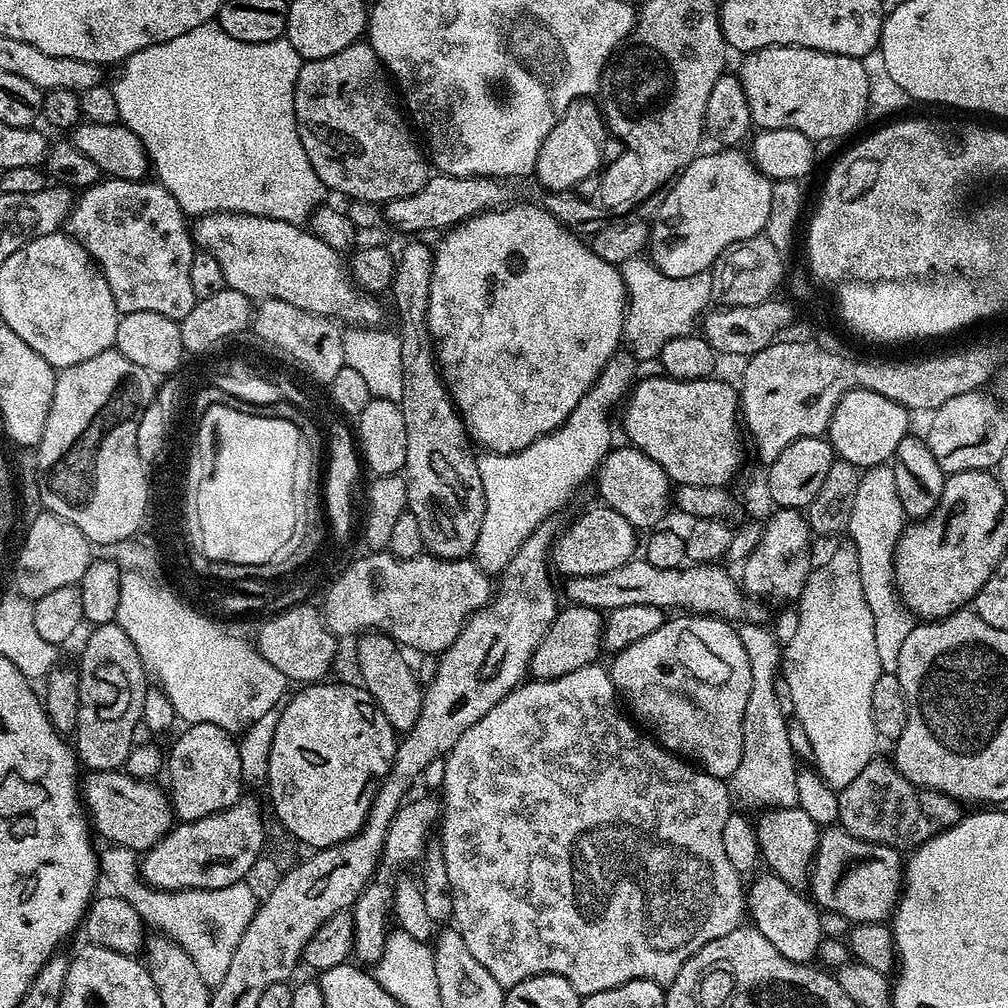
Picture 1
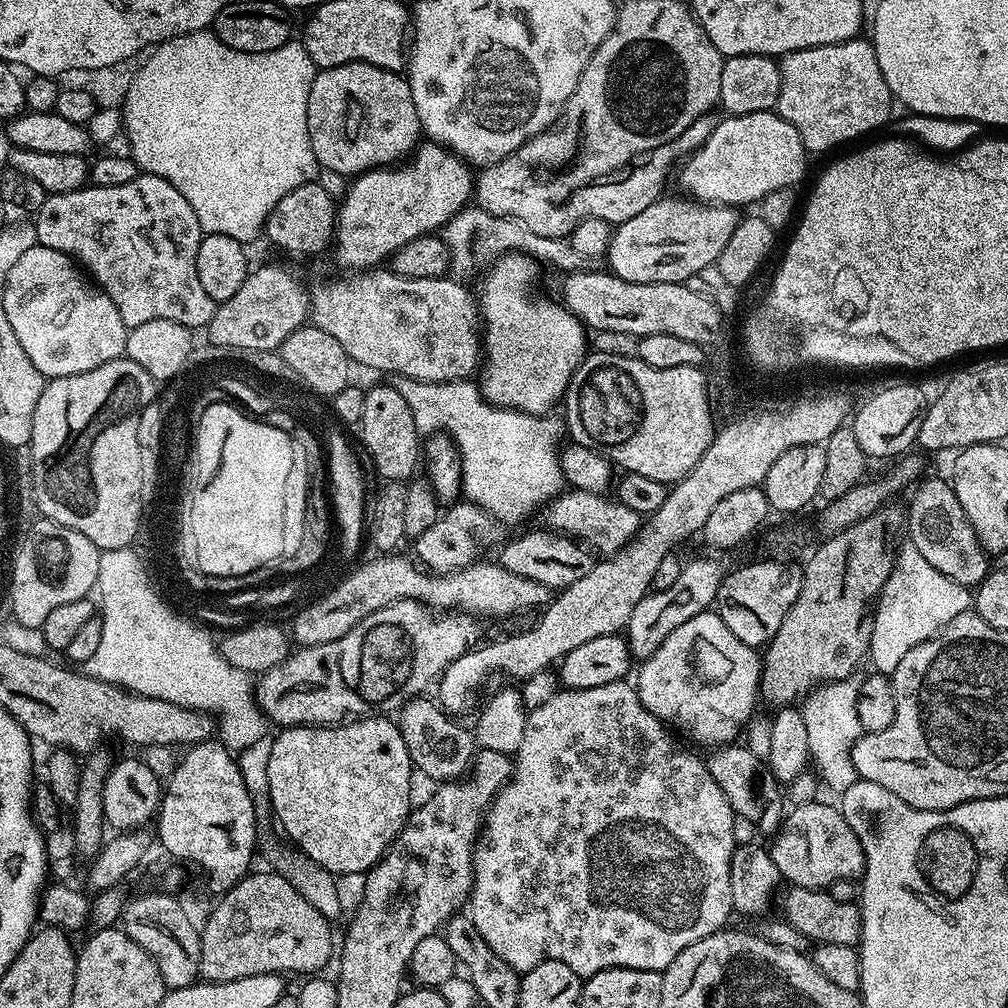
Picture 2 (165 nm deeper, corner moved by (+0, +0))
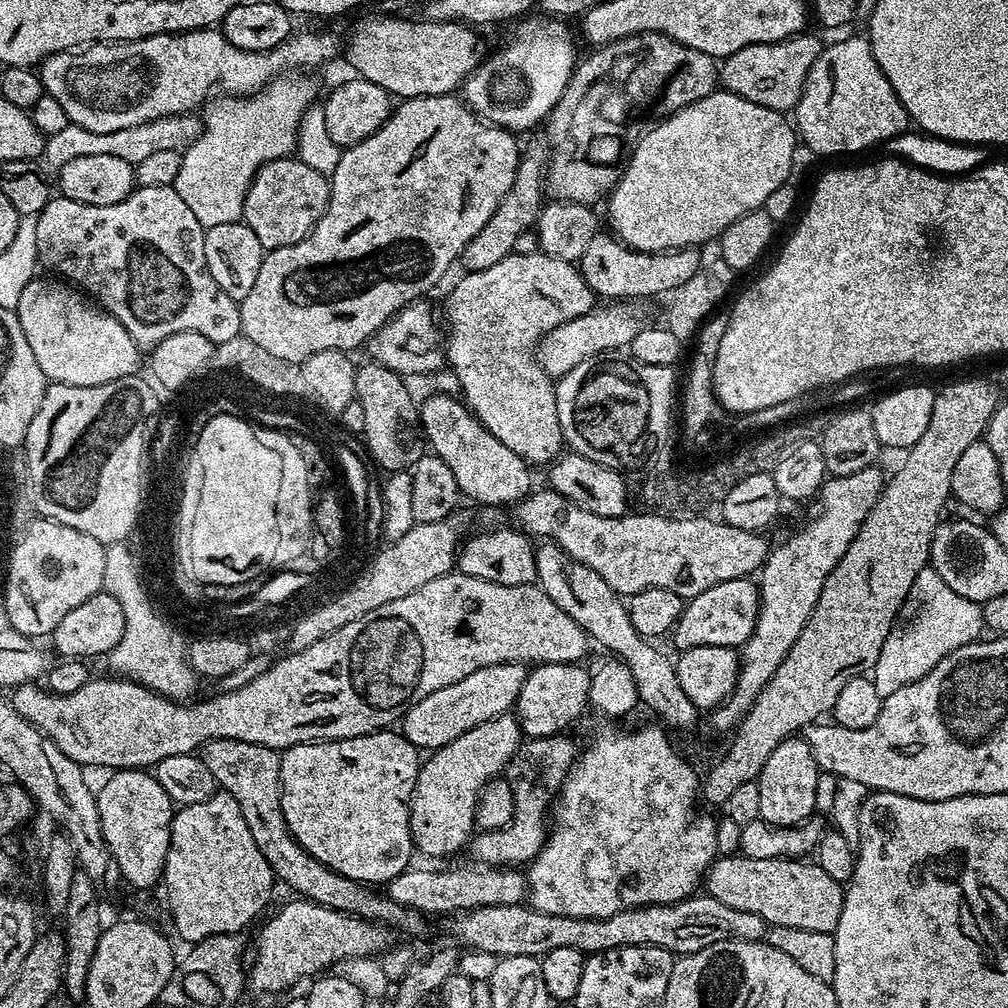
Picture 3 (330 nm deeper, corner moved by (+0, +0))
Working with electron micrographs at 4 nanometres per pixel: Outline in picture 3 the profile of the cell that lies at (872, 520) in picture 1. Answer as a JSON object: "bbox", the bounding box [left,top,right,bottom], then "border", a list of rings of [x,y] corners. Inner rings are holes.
{"bbox":[870,566,985,698],"border":[[[930,566],[924,568],[914,582],[914,586],[908,595],[907,611],[912,611],[912,617],[903,624],[897,623],[892,632],[882,642],[882,650],[878,654],[878,662],[873,666],[870,676],[876,682],[876,689],[881,698],[894,694],[896,690],[902,690],[902,686],[912,684],[918,678],[930,674],[946,654],[958,650],[958,646],[966,646],[970,642],[981,639],[985,635],[984,609],[981,605],[975,604],[970,598],[962,598],[946,586],[946,582],[940,580],[940,576]]]}

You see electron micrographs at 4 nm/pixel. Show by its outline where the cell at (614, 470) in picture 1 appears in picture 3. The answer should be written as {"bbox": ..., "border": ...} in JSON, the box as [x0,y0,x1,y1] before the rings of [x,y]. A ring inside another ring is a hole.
{"bbox":[444,250,594,466],"border":[[[539,250],[535,252],[515,251],[511,256],[502,258],[502,262],[498,262],[498,266],[490,266],[490,270],[464,272],[461,277],[461,280],[453,286],[452,293],[449,294],[448,301],[444,304],[444,316],[448,319],[448,328],[446,324],[447,367],[449,369],[452,367],[452,372],[456,375],[456,380],[460,383],[461,390],[464,391],[462,394],[466,399],[467,405],[479,417],[480,423],[484,425],[484,428],[490,430],[490,434],[494,434],[494,438],[498,438],[498,442],[502,442],[502,446],[510,446],[510,450],[514,450],[514,454],[518,454],[521,458],[528,461],[529,465],[536,466],[536,464],[544,463],[547,465],[561,455],[565,443],[564,435],[558,422],[558,414],[556,413],[556,386],[553,377],[544,371],[543,363],[538,359],[538,345],[548,332],[558,326],[562,326],[564,322],[570,322],[574,318],[592,311],[594,307],[594,301],[592,301],[594,299],[593,290],[587,281],[584,280],[584,275],[581,274],[579,267],[573,261],[554,258]]]}

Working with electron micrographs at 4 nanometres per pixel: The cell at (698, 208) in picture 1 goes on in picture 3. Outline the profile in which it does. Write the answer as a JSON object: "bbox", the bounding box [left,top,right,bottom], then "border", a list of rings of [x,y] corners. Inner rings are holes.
{"bbox":[578,230,702,302],"border":[[[601,230],[596,233],[594,242],[586,246],[586,254],[582,254],[578,267],[593,293],[599,297],[609,296],[607,299],[612,302],[624,302],[632,298],[628,296],[663,297],[672,293],[700,269],[702,256],[698,253],[699,251],[691,248],[670,252],[639,252],[615,235]]]}

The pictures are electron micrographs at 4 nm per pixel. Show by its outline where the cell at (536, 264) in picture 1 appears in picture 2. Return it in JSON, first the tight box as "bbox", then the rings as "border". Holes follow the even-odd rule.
{"bbox":[478,253,589,417],"border":[[[511,253],[496,260],[495,263],[483,273],[482,278],[484,278],[484,281],[482,281],[480,284],[480,296],[478,292],[478,311],[482,321],[483,348],[482,367],[478,372],[478,377],[480,376],[480,380],[478,379],[478,387],[480,389],[480,393],[483,394],[484,399],[487,400],[488,403],[492,404],[495,408],[512,408],[513,411],[524,412],[528,416],[543,417],[545,414],[548,414],[544,412],[550,411],[555,404],[557,407],[557,405],[563,401],[564,391],[568,389],[568,383],[574,374],[574,370],[582,363],[582,361],[584,361],[586,349],[589,347],[589,345],[587,346],[587,334],[589,335],[589,333],[586,331],[586,325],[584,321],[580,319],[579,315],[577,315],[575,312],[569,312],[568,309],[564,307],[563,303],[557,302],[555,299],[553,299],[554,301],[533,301],[529,297],[532,292],[532,283],[535,282],[536,275],[539,274],[540,270],[542,270],[541,265],[535,260],[529,258],[529,256],[525,256],[521,253]]]}

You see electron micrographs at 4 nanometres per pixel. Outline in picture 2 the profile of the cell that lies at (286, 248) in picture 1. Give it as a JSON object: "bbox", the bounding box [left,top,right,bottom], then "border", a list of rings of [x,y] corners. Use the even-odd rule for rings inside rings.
{"bbox":[310,270,482,384],"border":[[[364,270],[359,274],[344,274],[341,276],[344,276],[341,280],[328,280],[325,284],[318,285],[316,289],[314,287],[311,289],[310,320],[315,327],[326,330],[326,334],[330,334],[330,338],[334,338],[334,342],[338,342],[338,346],[342,346],[342,350],[346,350],[349,361],[353,365],[361,364],[362,367],[373,368],[376,372],[392,372],[393,377],[414,378],[422,384],[445,384],[451,380],[467,380],[481,367],[482,321],[477,301],[474,299],[473,293],[471,296],[463,288],[463,283],[442,276],[438,278],[402,278],[390,270]]]}

